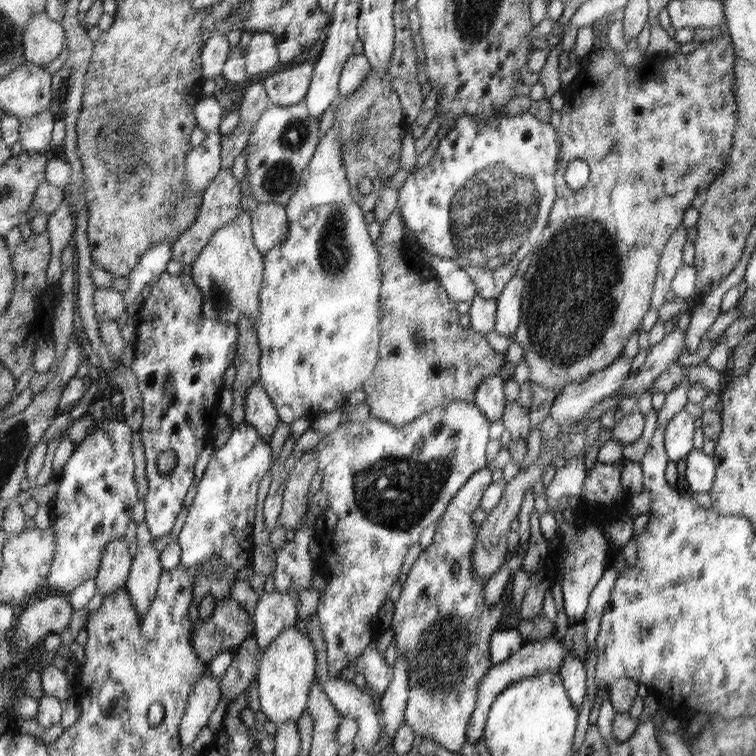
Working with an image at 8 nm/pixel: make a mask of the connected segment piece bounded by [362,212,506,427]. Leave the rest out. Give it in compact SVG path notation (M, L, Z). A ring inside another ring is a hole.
M395 212L382 223L380 238L376 240L378 250L382 250L381 278L386 278L386 286L381 286L382 358L378 358L378 370L374 370L362 387L366 395L366 414L385 419L394 427L408 425L436 407L446 407L452 399L474 403L476 387L490 375L500 374L500 368L506 362L504 353L494 352L482 334L473 329L466 330L458 324L457 303L450 300L436 278L424 278L426 268L422 268L422 258L412 252L406 242L402 222L403 219Z

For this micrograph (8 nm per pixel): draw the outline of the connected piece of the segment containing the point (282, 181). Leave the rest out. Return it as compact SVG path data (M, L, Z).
M304 101L292 106L270 105L258 121L254 123L254 129L248 137L244 147L246 162L248 162L248 184L250 184L251 195L258 203L269 204L270 202L285 206L293 194L305 172L306 166L313 160L317 145L320 144L320 118L313 118L309 108Z

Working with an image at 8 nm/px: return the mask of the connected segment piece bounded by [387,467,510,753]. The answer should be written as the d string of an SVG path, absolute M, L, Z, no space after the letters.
M485 467L478 470L462 486L462 490L457 492L457 496L450 502L450 508L442 514L442 522L436 528L432 544L422 551L406 574L400 598L390 605L387 618L387 624L394 631L393 638L398 654L404 655L409 668L410 693L405 711L405 728L412 728L414 734L427 736L454 753L458 753L467 742L469 722L477 709L477 689L492 665L489 654L490 637L504 614L504 606L508 607L510 600L508 593L504 593L496 604L486 604L485 588L488 578L480 578L478 574L474 574L474 545L477 544L480 526L474 524L471 514L479 508L490 482L492 472L489 467Z

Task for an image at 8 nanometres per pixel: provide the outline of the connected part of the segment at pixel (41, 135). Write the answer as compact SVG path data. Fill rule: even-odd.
M50 111L20 119L19 140L25 152L30 155L44 155L46 151L51 150L58 154L51 145L55 121L54 115Z

